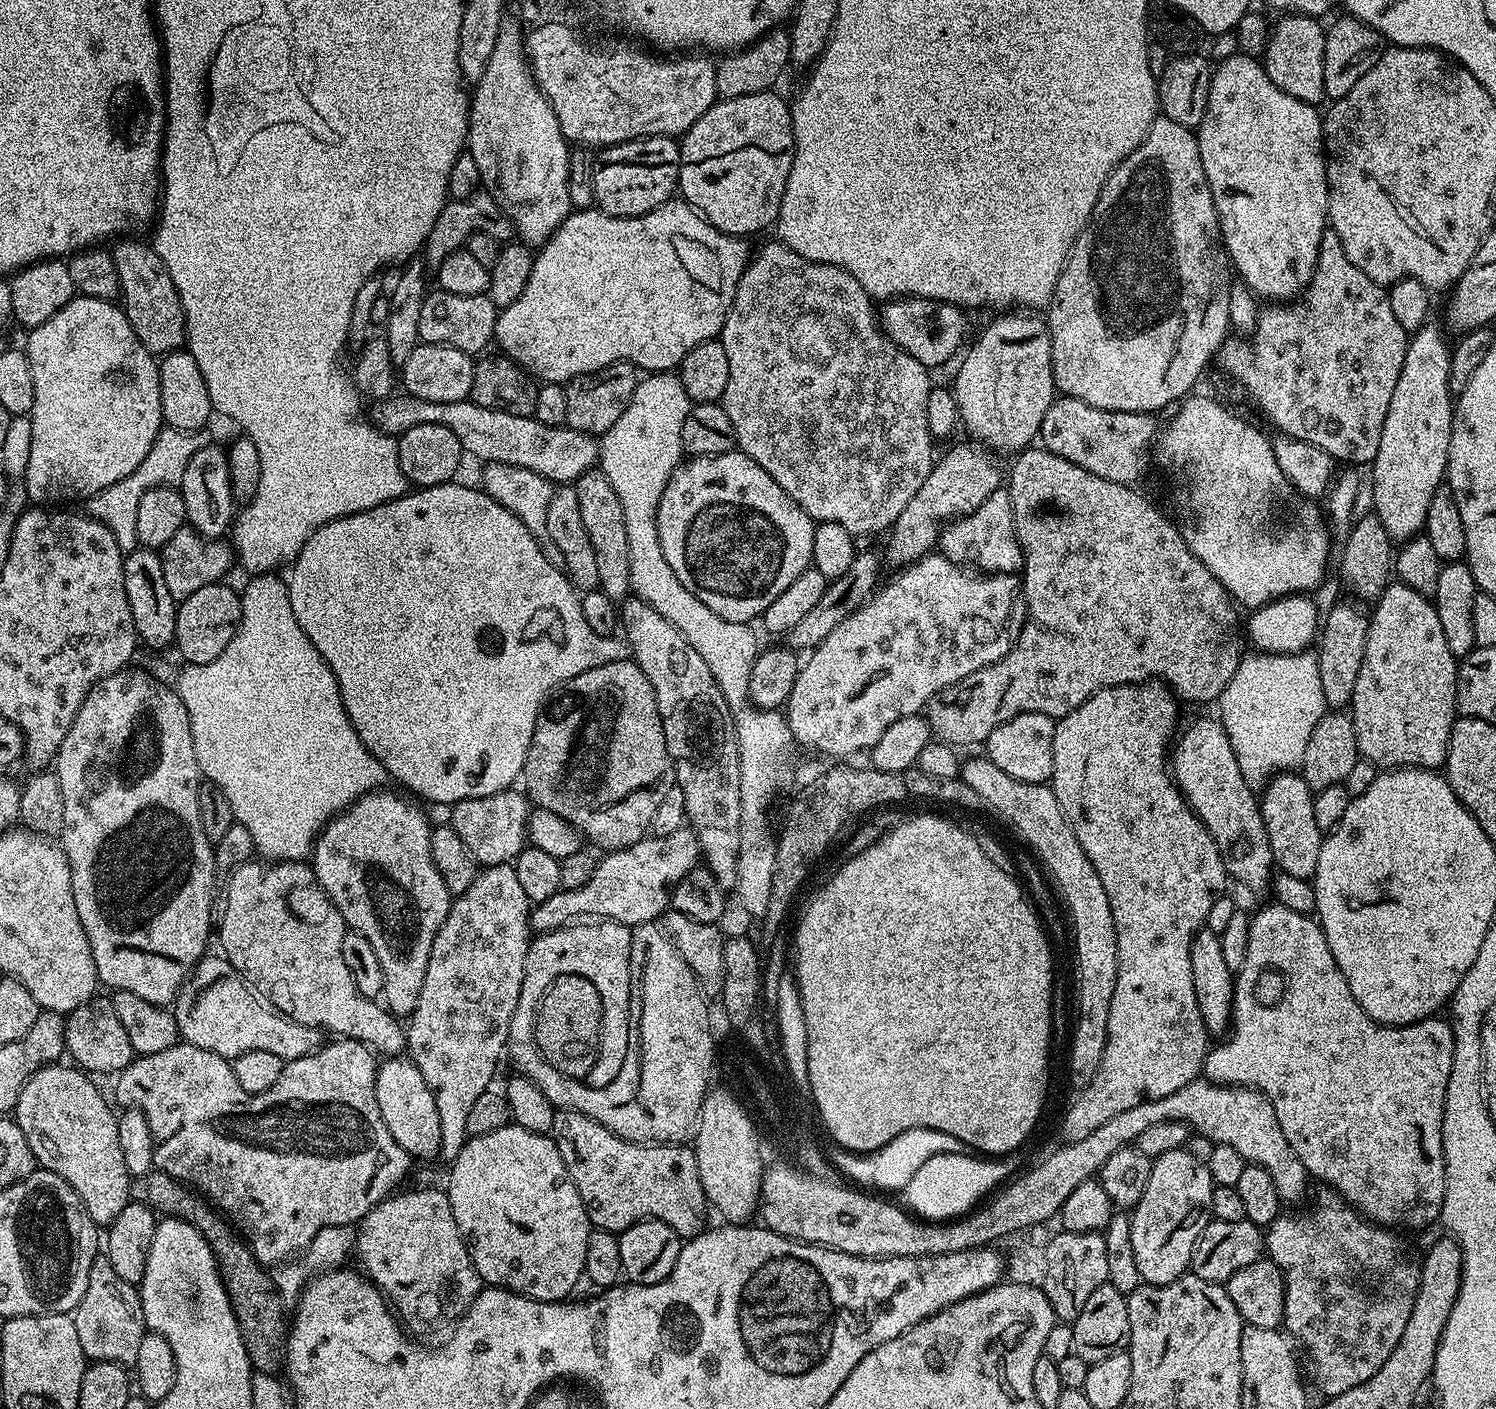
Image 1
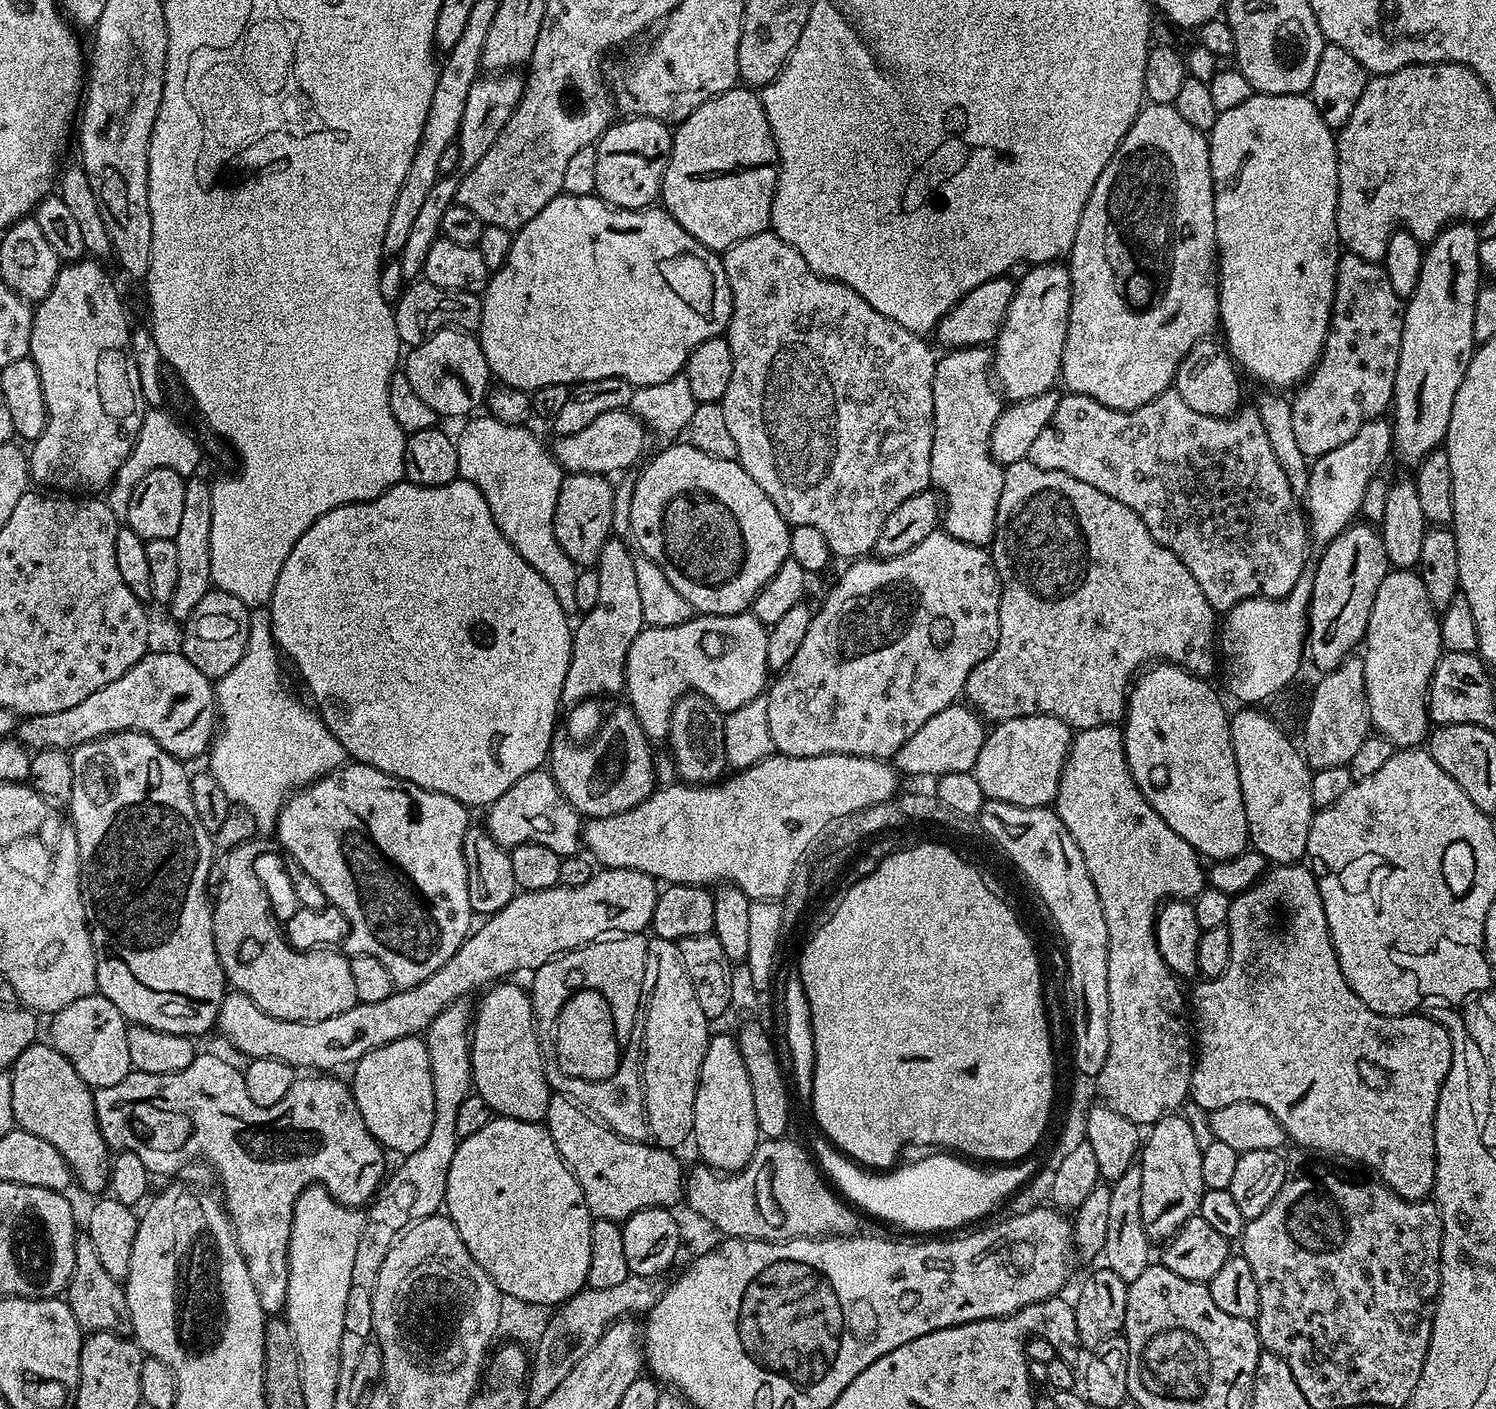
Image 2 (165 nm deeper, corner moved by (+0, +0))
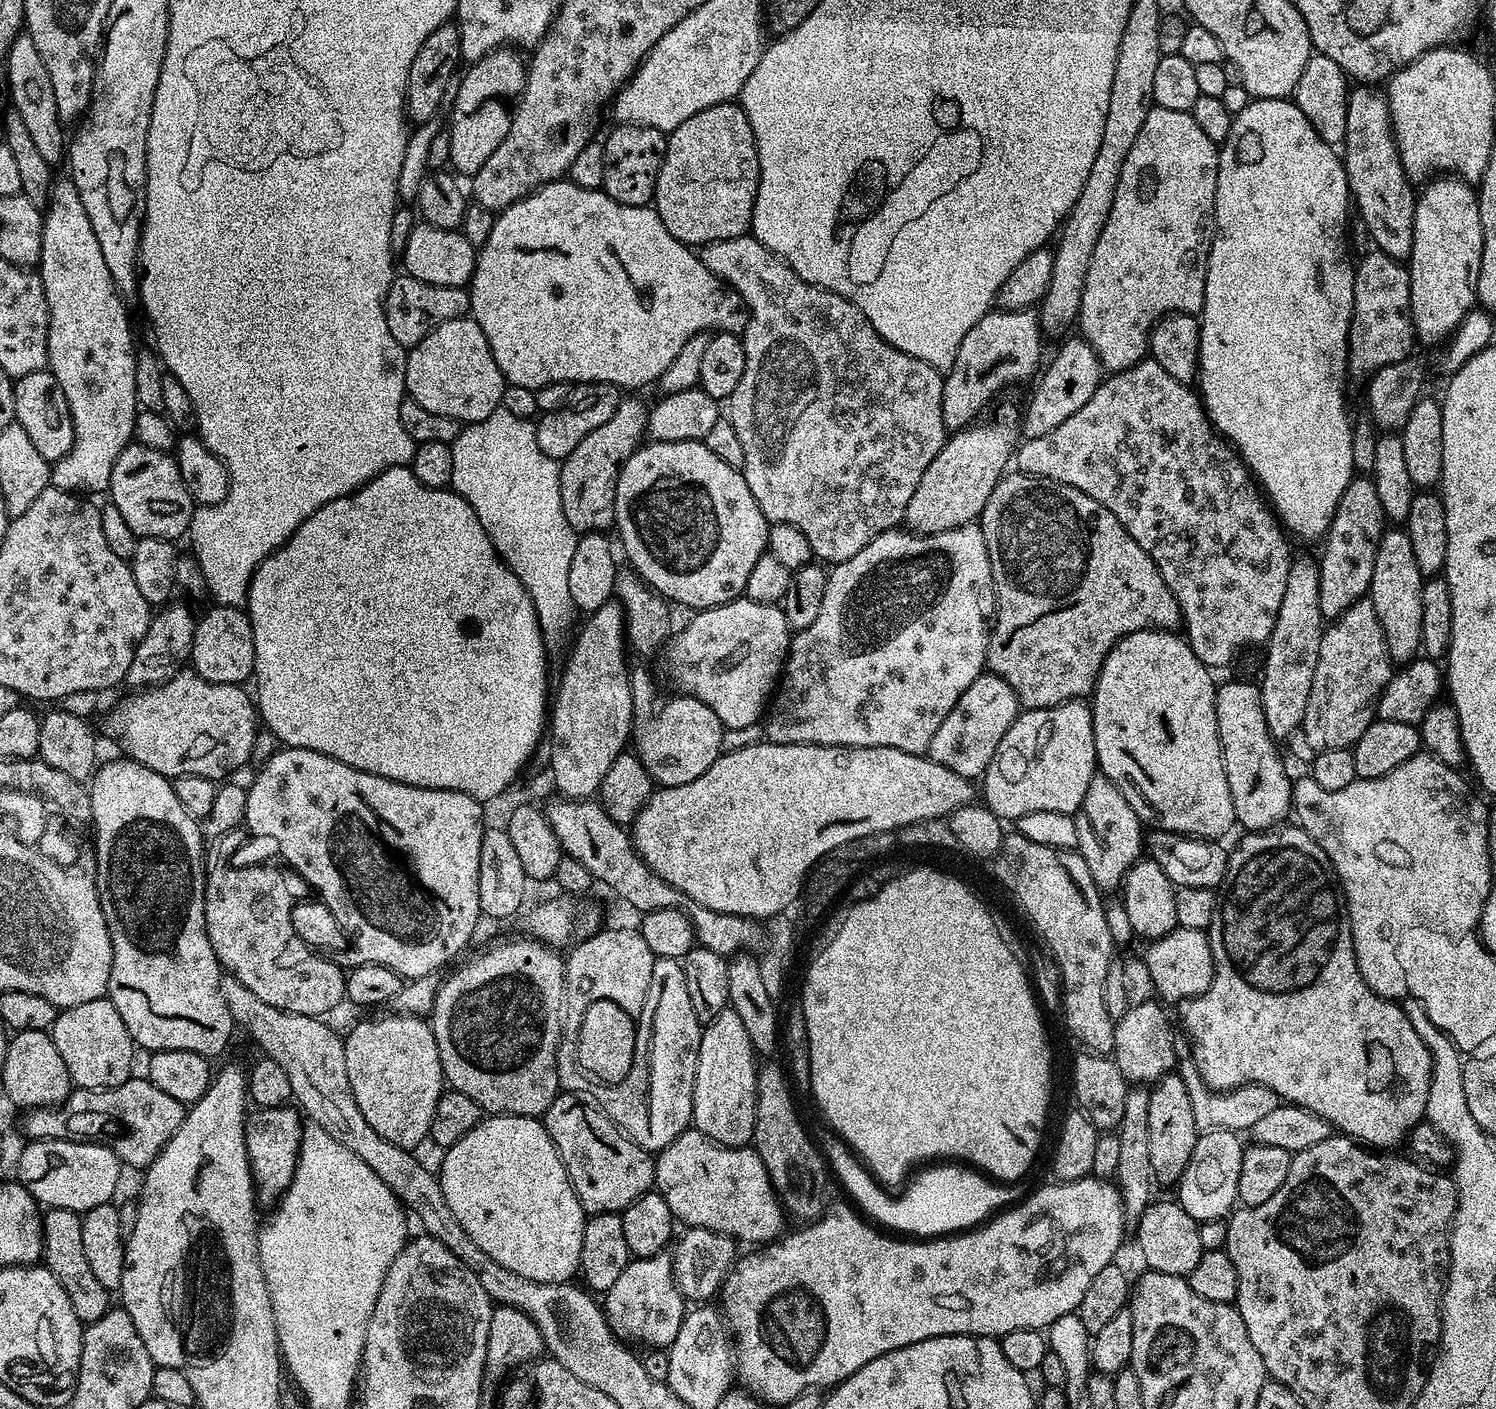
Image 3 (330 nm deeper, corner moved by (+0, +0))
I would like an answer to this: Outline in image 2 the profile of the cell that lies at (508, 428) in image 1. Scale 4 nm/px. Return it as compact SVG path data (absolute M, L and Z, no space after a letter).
M619 408L610 410L610 414L601 414L594 418L590 426L585 426L574 434L556 436L554 442L551 441L550 451L565 473L585 472L611 477L612 472L624 472L632 467L635 469L641 463L640 455L643 454L648 439L650 433L644 423L630 410Z

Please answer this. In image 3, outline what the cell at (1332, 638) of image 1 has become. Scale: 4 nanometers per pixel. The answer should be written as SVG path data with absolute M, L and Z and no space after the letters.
M1354 476L1343 491L1332 516L1331 526L1325 537L1324 552L1320 557L1320 589L1318 598L1322 602L1325 621L1331 622L1341 616L1354 602L1368 596L1368 587L1374 574L1374 558L1377 546L1386 530L1386 517L1378 499L1377 486L1371 477Z

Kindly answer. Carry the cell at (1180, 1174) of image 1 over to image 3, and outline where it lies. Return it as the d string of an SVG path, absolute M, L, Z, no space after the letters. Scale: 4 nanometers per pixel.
M1177 1074L1163 1076L1155 1081L1149 1091L1150 1098L1150 1166L1153 1177L1164 1184L1175 1185L1179 1181L1182 1170L1186 1170L1186 1162L1190 1162L1190 1154L1194 1154L1194 1146L1198 1131L1194 1124L1193 1107L1186 1085Z

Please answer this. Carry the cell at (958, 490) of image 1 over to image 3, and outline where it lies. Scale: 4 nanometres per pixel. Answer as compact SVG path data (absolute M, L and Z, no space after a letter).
M1075 339L1066 341L1053 354L1048 369L1046 369L1046 364L1043 371L1039 373L1038 379L1035 381L1036 389L1033 390L1028 405L1023 405L1022 408L1022 436L1024 440L1042 438L1042 434L1050 434L1050 430L1062 426L1062 422L1066 422L1066 418L1070 418L1070 414L1082 410L1082 406L1086 406L1086 402L1090 402L1094 390L1098 390L1102 379L1100 359L1096 357L1096 351L1088 345L1087 340Z

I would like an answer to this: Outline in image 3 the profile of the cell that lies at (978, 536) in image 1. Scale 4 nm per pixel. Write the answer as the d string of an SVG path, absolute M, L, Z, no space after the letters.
M1036 308L989 310L981 320L974 322L974 326L970 326L970 334L966 334L966 338L962 338L962 346L958 346L954 366L950 366L944 376L942 418L945 429L969 427L979 417L976 415L988 403L991 405L1007 384L1031 381L1041 367L1040 336L1042 329Z

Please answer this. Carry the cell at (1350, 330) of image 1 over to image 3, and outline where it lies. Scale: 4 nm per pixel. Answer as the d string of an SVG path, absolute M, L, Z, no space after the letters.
M1369 251L1364 261L1355 265L1354 274L1354 310L1352 325L1348 331L1348 370L1353 377L1371 377L1378 369L1387 364L1397 364L1413 355L1412 344L1417 343L1416 328L1412 325L1410 310L1410 276L1401 261L1390 258L1385 252Z

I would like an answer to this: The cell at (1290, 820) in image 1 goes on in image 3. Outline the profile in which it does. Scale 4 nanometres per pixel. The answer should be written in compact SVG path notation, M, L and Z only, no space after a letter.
M1232 680L1229 684L1221 683L1216 689L1216 717L1220 746L1224 750L1226 782L1230 782L1230 798L1234 802L1236 824L1244 827L1245 833L1266 832L1270 828L1283 825L1292 812L1293 781L1288 780L1288 772L1280 761L1277 741L1273 740L1266 726L1266 714L1262 710L1260 690L1255 683L1247 684L1244 680Z

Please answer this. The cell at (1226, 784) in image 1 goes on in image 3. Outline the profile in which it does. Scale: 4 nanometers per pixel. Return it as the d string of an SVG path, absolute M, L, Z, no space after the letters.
M1147 628L1123 636L1118 643L1111 648L1102 662L1102 670L1098 674L1096 690L1090 697L1092 710L1092 721L1094 722L1094 746L1096 747L1096 763L1099 771L1118 790L1122 790L1122 798L1130 802L1130 806L1139 814L1145 825L1155 826L1166 832L1179 832L1182 836L1194 836L1197 838L1224 838L1231 828L1236 824L1234 814L1234 802L1230 798L1230 782L1226 782L1226 766L1224 765L1224 750L1220 746L1220 735L1218 734L1218 718L1216 717L1216 689L1217 681L1212 681L1213 673L1194 654L1194 650L1188 645L1183 635L1172 630L1161 630L1158 628Z

